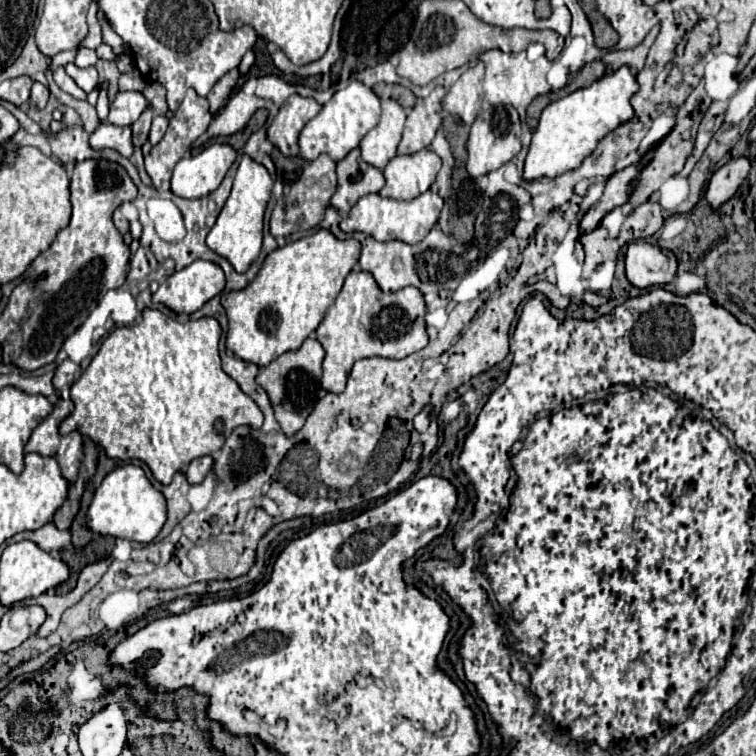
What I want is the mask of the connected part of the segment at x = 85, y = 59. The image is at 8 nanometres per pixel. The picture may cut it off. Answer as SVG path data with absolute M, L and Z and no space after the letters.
M82 47L78 50L74 63L80 69L87 68L88 65L95 65L98 61L98 56L93 49Z

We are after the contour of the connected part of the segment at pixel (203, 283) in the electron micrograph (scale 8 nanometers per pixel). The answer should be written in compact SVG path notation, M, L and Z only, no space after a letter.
M196 259L192 265L176 271L176 273L172 273L172 275L158 287L158 291L152 295L152 303L162 303L162 305L166 305L170 311L174 311L174 313L192 315L192 313L198 311L206 301L210 301L212 297L216 297L222 289L224 289L224 271L222 271L216 263Z

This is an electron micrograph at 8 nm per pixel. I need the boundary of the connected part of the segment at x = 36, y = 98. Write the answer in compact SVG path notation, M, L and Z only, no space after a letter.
M34 83L32 87L32 95L30 95L30 101L38 107L38 109L44 109L46 103L48 103L48 87L44 87L42 83Z

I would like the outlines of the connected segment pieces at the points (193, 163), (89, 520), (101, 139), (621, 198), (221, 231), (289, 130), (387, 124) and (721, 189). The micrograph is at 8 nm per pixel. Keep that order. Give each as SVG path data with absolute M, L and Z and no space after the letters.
M214 143L202 153L180 159L172 175L172 193L184 199L200 199L210 195L226 177L236 151L230 145Z
M136 465L116 467L112 473L108 473L102 485L96 489L86 515L86 525L90 531L138 543L150 543L160 533L164 521L166 521L166 499L162 497L160 491L152 487L144 471Z
M102 123L90 137L88 137L90 149L102 151L102 149L114 149L122 157L130 157L134 151L132 145L132 131L130 127L116 127L112 123Z
M630 165L622 171L616 171L608 183L606 183L606 189L602 193L602 197L584 213L584 217L580 219L580 235L584 233L590 233L594 227L598 227L600 219L610 213L612 209L616 209L618 205L624 205L626 203L626 197L630 195L630 189L632 189L632 183L636 181L640 171L636 171L636 165Z
M242 155L236 177L234 177L232 193L230 193L224 209L220 211L214 227L210 229L210 233L206 237L206 245L212 251L216 251L218 255L222 255L224 259L228 259L238 273L244 273L260 253L262 219L264 219L264 211L266 211L270 193L272 193L272 177L266 171L266 167L256 163L248 155Z
M290 95L268 127L268 141L278 147L282 155L298 155L298 135L320 109L322 107L314 99Z
M394 99L382 101L382 119L380 123L368 131L368 135L360 141L362 159L376 169L384 169L390 159L396 157L398 141L402 139L406 123L406 111Z
M740 157L734 163L720 167L710 177L710 183L708 183L708 189L706 189L706 195L704 195L708 207L712 211L722 207L722 203L726 203L736 193L740 183L746 179L748 171L750 171L750 163L748 163L746 157Z

